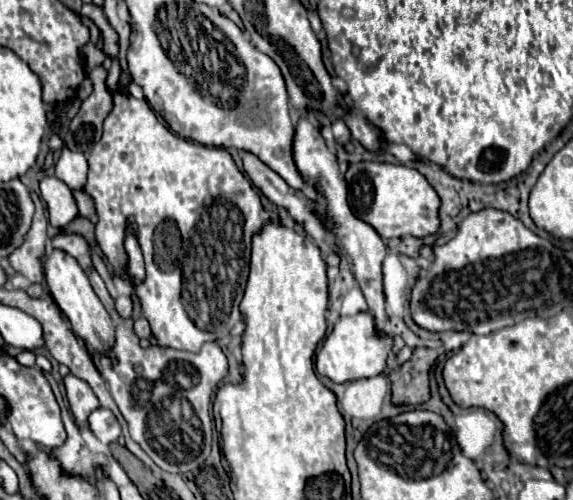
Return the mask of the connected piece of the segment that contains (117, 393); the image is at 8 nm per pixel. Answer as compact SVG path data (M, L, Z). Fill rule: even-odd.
M89 268L87 272L95 294L99 296L115 324L115 346L111 348L111 354L97 356L99 372L105 378L115 404L129 422L131 438L165 472L183 474L199 468L209 456L213 442L213 394L217 392L219 382L229 372L223 350L215 342L203 344L197 354L161 348L157 344L141 348L131 320L117 316L117 312L113 310L113 300L99 272L95 268ZM185 402L189 406L185 406Z

